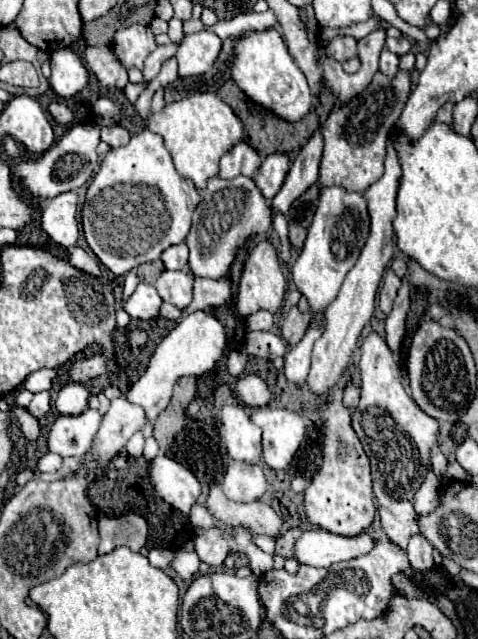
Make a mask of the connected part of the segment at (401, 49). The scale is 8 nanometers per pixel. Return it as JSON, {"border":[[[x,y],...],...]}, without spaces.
{"border":[[[388,37],[386,39],[386,47],[392,51],[392,53],[396,53],[396,55],[406,55],[406,53],[410,53],[412,51],[412,41],[408,39],[408,37],[400,37],[400,39],[394,39],[394,37]]]}

